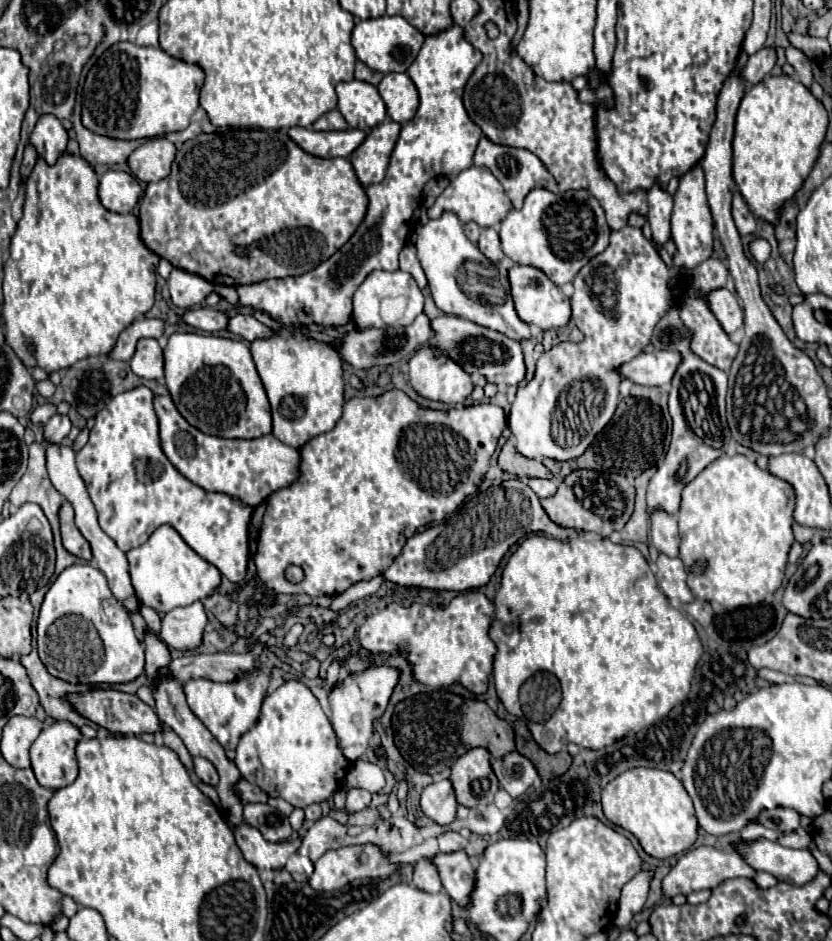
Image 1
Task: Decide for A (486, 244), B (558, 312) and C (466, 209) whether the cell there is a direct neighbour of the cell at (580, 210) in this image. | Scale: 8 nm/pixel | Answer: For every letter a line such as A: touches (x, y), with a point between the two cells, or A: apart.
A: touches (500, 242)
B: touches (542, 271)
C: touches (504, 218)

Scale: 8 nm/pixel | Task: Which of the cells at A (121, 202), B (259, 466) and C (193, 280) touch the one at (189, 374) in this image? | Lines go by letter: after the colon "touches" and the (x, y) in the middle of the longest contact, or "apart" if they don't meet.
A: apart
B: touches (204, 432)
C: apart

